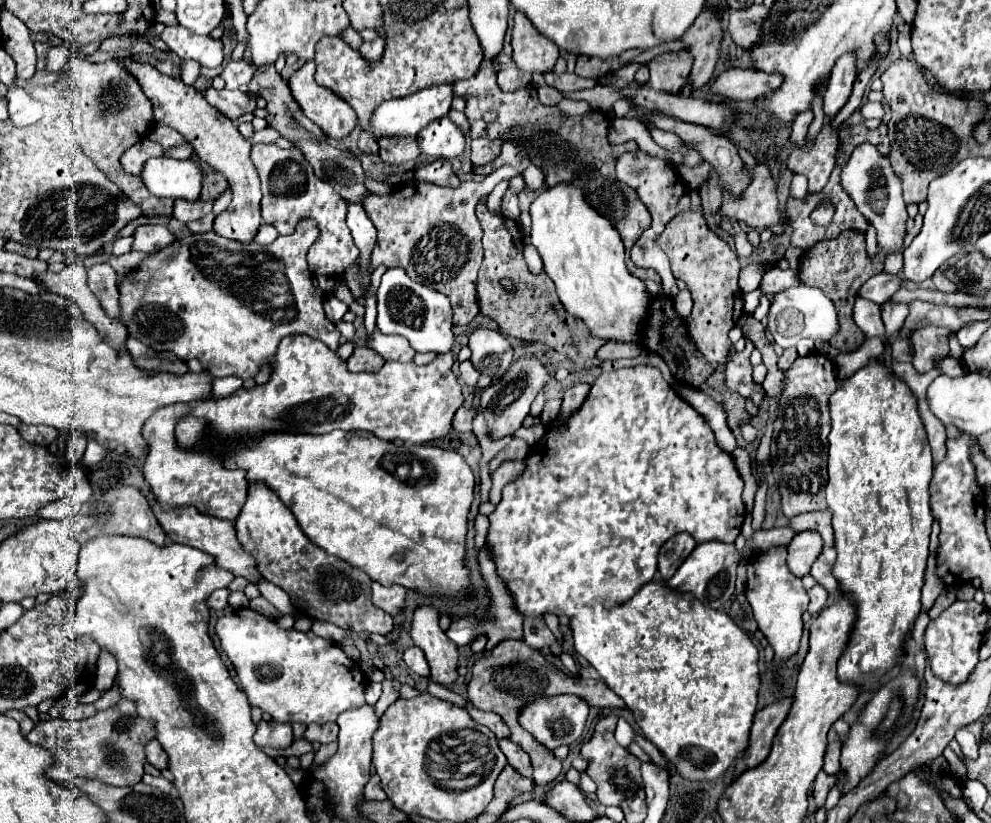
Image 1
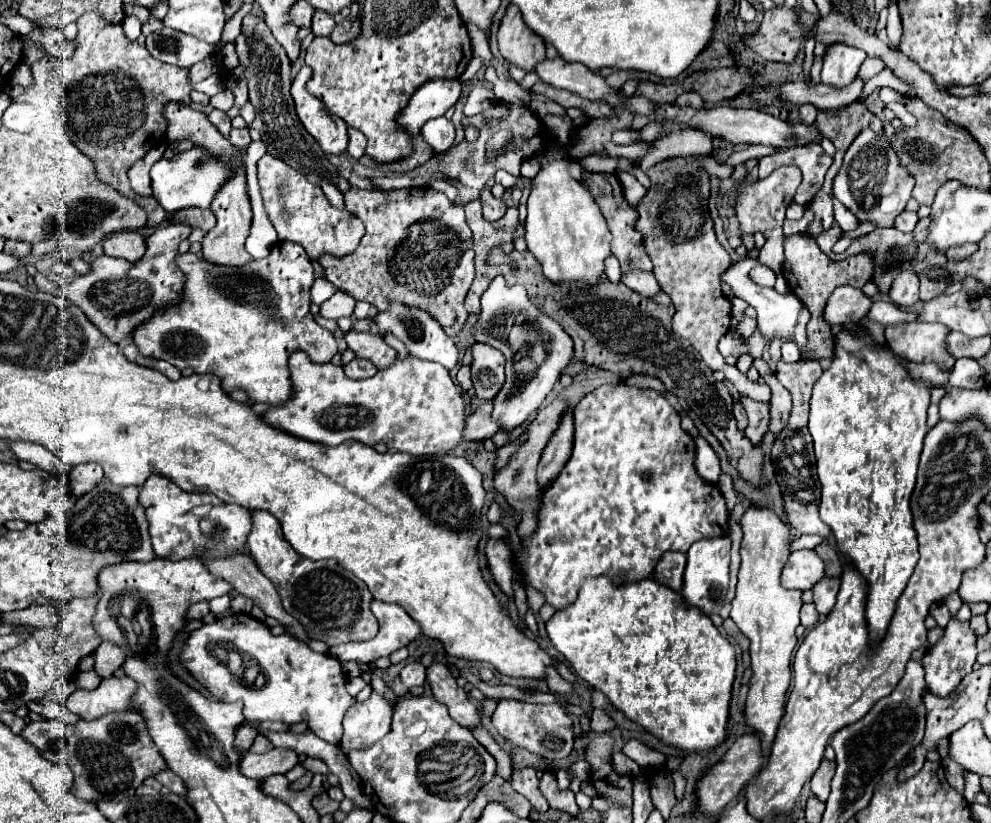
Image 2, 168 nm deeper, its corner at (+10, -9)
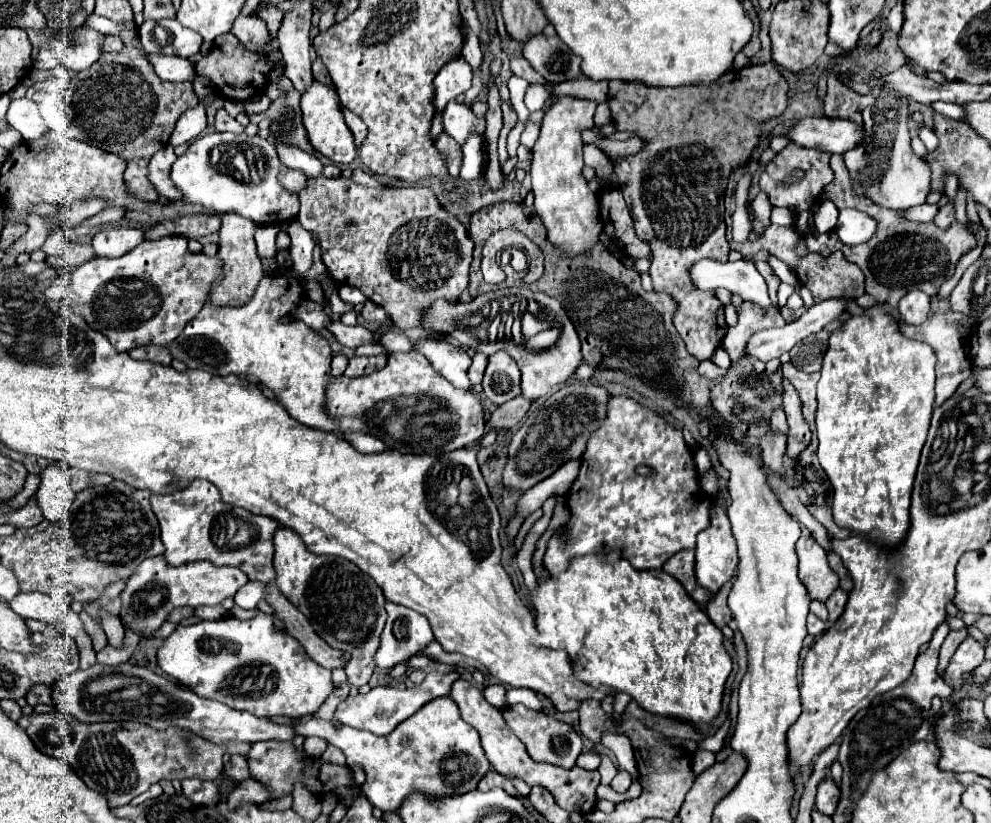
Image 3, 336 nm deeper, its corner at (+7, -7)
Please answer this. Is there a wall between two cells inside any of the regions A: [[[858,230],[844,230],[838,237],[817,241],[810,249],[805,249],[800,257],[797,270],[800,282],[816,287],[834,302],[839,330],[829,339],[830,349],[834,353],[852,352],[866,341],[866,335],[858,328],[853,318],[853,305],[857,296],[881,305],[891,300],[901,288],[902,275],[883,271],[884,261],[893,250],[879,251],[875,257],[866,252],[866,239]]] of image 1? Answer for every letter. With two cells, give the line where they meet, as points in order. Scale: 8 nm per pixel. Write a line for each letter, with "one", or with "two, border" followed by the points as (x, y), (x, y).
A: two, border (882, 271), (872, 275), (857, 290), (857, 295)

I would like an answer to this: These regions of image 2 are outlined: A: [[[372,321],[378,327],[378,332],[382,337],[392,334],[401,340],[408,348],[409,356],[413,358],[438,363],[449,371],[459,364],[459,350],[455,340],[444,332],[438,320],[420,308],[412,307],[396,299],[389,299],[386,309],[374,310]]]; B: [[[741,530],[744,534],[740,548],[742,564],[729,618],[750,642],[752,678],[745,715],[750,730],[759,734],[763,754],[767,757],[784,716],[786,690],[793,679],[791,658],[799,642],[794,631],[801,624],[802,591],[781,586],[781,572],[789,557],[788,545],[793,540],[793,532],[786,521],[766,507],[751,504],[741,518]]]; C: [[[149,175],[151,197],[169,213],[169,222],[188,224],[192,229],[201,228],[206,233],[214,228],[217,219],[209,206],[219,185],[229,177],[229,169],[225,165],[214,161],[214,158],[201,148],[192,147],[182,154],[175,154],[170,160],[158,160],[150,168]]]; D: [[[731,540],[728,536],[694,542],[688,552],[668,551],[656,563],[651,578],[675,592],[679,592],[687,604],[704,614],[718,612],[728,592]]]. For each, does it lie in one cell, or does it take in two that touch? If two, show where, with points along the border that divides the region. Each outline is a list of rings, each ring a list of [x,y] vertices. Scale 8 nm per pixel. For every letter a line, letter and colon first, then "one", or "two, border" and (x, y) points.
A: one
B: one
C: two, border (208, 209), (198, 207), (182, 208), (170, 216)
D: two, border (685, 552), (686, 561), (682, 572), (681, 585), (678, 588), (679, 591)

